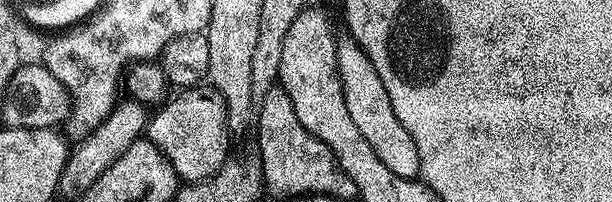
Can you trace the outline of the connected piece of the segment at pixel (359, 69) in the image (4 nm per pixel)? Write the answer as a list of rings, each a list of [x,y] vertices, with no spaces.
[[[347,34],[341,35],[336,41],[336,73],[342,82],[342,98],[346,98],[346,110],[354,126],[358,126],[362,138],[370,142],[370,150],[374,150],[378,159],[393,174],[398,174],[398,178],[417,179],[420,175],[420,159],[414,138],[410,138],[410,134],[406,134],[406,126],[398,122],[398,114],[394,114],[394,106],[390,103],[390,94],[386,94],[386,86],[382,86],[378,70],[374,70],[374,62],[370,62],[356,39]]]

